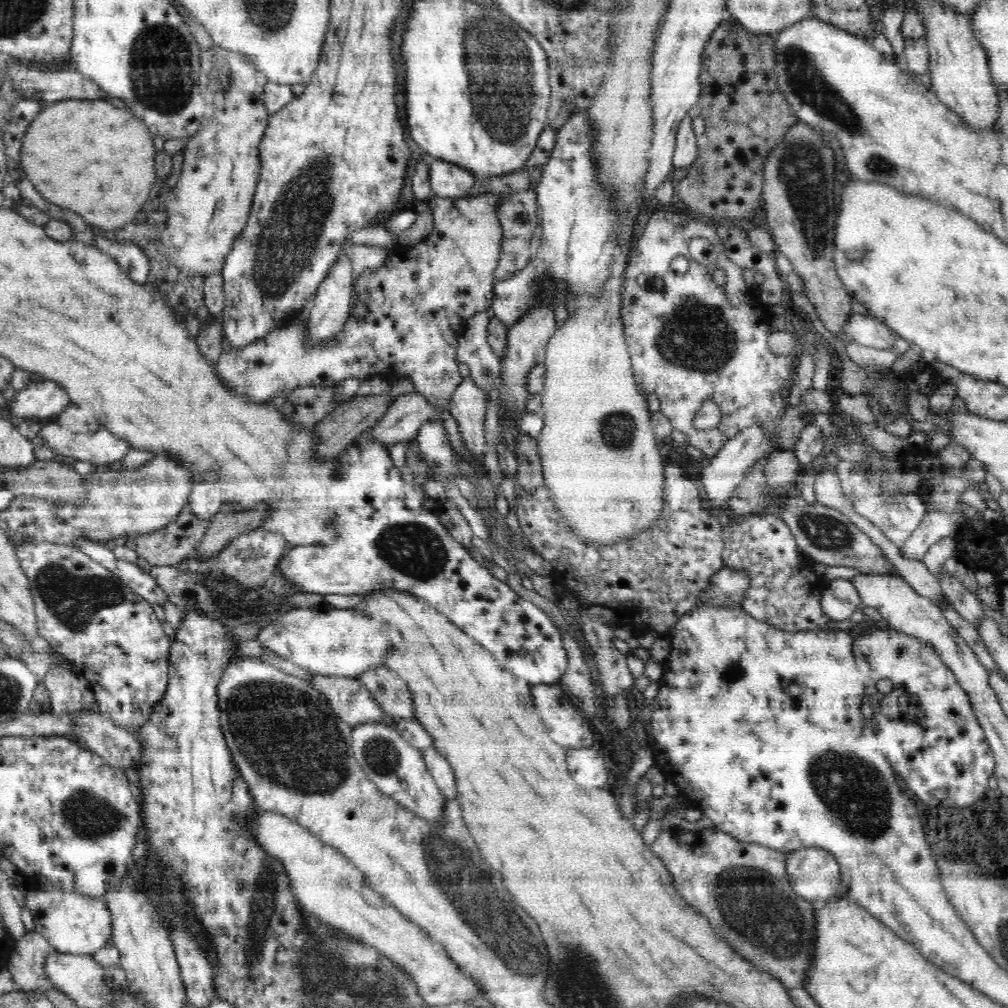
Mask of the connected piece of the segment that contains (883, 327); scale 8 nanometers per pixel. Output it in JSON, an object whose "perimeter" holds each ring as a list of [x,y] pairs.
{"perimeter":[[[850,312],[850,318],[842,332],[844,338],[854,341],[862,346],[879,348],[880,350],[892,350],[896,337],[887,324],[872,315]]]}

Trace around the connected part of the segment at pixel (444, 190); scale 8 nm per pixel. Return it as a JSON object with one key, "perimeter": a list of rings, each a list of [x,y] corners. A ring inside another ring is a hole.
{"perimeter":[[[433,160],[429,164],[429,181],[433,194],[440,198],[466,197],[477,176],[446,161]]]}

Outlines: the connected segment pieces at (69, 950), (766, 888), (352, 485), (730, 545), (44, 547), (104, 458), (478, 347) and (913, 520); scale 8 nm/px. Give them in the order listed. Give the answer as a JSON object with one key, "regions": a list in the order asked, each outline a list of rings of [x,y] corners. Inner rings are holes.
{"regions":[[[[50,889],[30,892],[25,896],[25,902],[36,924],[35,932],[42,935],[58,953],[93,955],[113,940],[112,913],[104,898]]],[[[671,827],[662,831],[650,848],[666,865],[680,896],[700,915],[706,916],[714,932],[722,936],[744,960],[750,960],[763,972],[782,981],[788,990],[805,988],[806,973],[811,968],[817,942],[814,914],[819,903],[806,900],[790,886],[785,852],[738,841],[716,827],[709,828],[704,836],[698,832],[684,832],[680,827]]],[[[365,431],[344,450],[344,456],[338,457],[338,464],[335,466],[334,486],[328,492],[330,512],[336,514],[332,530],[334,538],[330,544],[322,542],[296,546],[283,556],[277,566],[284,573],[288,585],[294,586],[300,593],[321,596],[366,594],[382,588],[394,588],[394,591],[408,593],[421,598],[446,616],[450,622],[479,642],[480,646],[490,651],[498,664],[514,676],[528,681],[532,686],[558,683],[568,668],[568,653],[554,621],[538,606],[518,596],[504,579],[492,576],[490,570],[474,560],[440,520],[444,510],[442,502],[434,499],[430,510],[424,508],[423,488],[413,487],[402,480],[400,468],[394,465],[385,446],[372,441],[370,433]]],[[[759,514],[732,516],[732,524],[724,527],[722,531],[724,531],[724,550],[721,557],[725,566],[746,571],[751,581],[751,588],[742,600],[742,608],[748,614],[751,614],[756,620],[764,621],[786,632],[830,630],[826,626],[826,623],[830,622],[830,618],[823,613],[820,606],[822,592],[815,586],[816,579],[820,577],[814,571],[815,562],[801,554],[790,527],[781,517],[759,516]]],[[[14,539],[9,543],[15,547],[15,555],[30,584],[39,636],[65,657],[73,672],[80,672],[79,676],[88,680],[99,714],[109,716],[118,727],[138,732],[148,722],[154,705],[165,695],[169,683],[171,642],[152,605],[135,594],[115,572],[72,545],[50,541],[14,543]]],[[[42,422],[38,436],[56,453],[57,458],[73,457],[93,465],[109,465],[122,461],[130,452],[131,445],[118,439],[112,432],[101,428],[96,432],[76,433],[58,423]]],[[[489,310],[477,312],[466,320],[464,330],[457,340],[458,362],[464,362],[470,368],[472,382],[485,394],[496,386],[501,373],[501,362],[488,345],[487,324]]],[[[840,460],[836,470],[841,481],[843,493],[850,499],[855,512],[870,520],[870,523],[878,526],[884,535],[896,546],[903,546],[904,542],[912,536],[914,530],[921,524],[924,516],[927,514],[926,504],[922,496],[917,493],[888,495],[887,492],[881,490],[880,484],[871,482],[860,462]]]]}

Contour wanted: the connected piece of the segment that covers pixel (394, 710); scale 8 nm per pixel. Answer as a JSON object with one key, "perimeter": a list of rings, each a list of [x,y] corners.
{"perimeter":[[[374,666],[357,678],[372,693],[372,698],[384,709],[386,715],[394,720],[417,721],[410,688],[404,680],[392,674],[388,667]]]}

